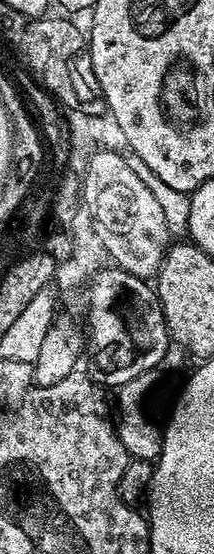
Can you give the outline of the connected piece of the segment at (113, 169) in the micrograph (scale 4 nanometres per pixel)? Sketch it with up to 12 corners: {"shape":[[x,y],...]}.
{"shape":[[96,156],[85,205],[105,255],[153,277],[171,243],[130,161]]}

